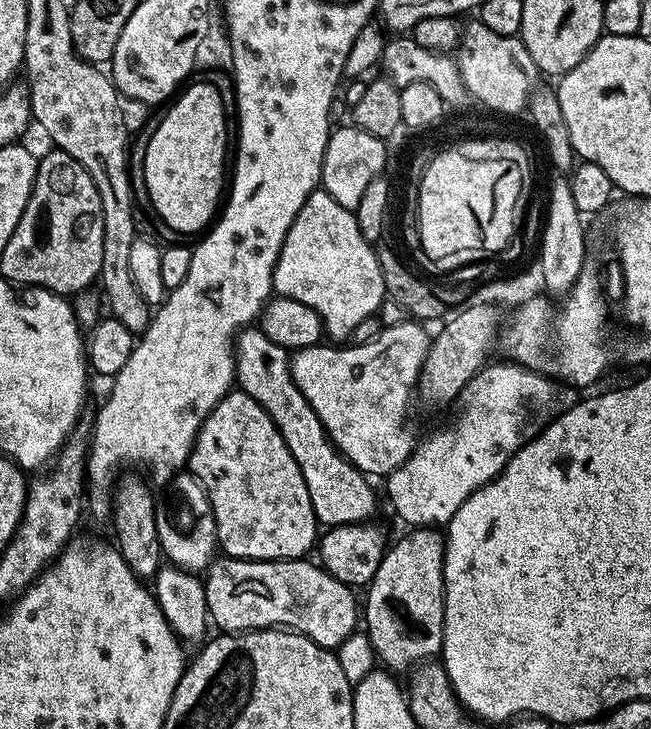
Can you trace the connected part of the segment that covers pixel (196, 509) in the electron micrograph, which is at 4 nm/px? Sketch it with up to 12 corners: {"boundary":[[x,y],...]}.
{"boundary":[[191,474],[157,515],[163,559],[200,574],[218,552],[214,510]]}

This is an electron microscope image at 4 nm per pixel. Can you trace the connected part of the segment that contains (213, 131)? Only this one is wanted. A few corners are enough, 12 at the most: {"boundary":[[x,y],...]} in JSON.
{"boundary":[[189,83],[142,151],[151,208],[176,232],[213,223],[228,116]]}

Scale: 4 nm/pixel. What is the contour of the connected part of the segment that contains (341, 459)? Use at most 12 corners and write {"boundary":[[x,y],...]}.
{"boundary":[[259,326],[236,338],[239,391],[278,426],[324,526],[363,525],[373,481],[332,444]]}

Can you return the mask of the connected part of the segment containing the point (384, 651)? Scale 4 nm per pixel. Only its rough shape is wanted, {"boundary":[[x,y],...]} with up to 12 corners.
{"boundary":[[408,530],[366,586],[375,659],[441,655],[445,533]]}

